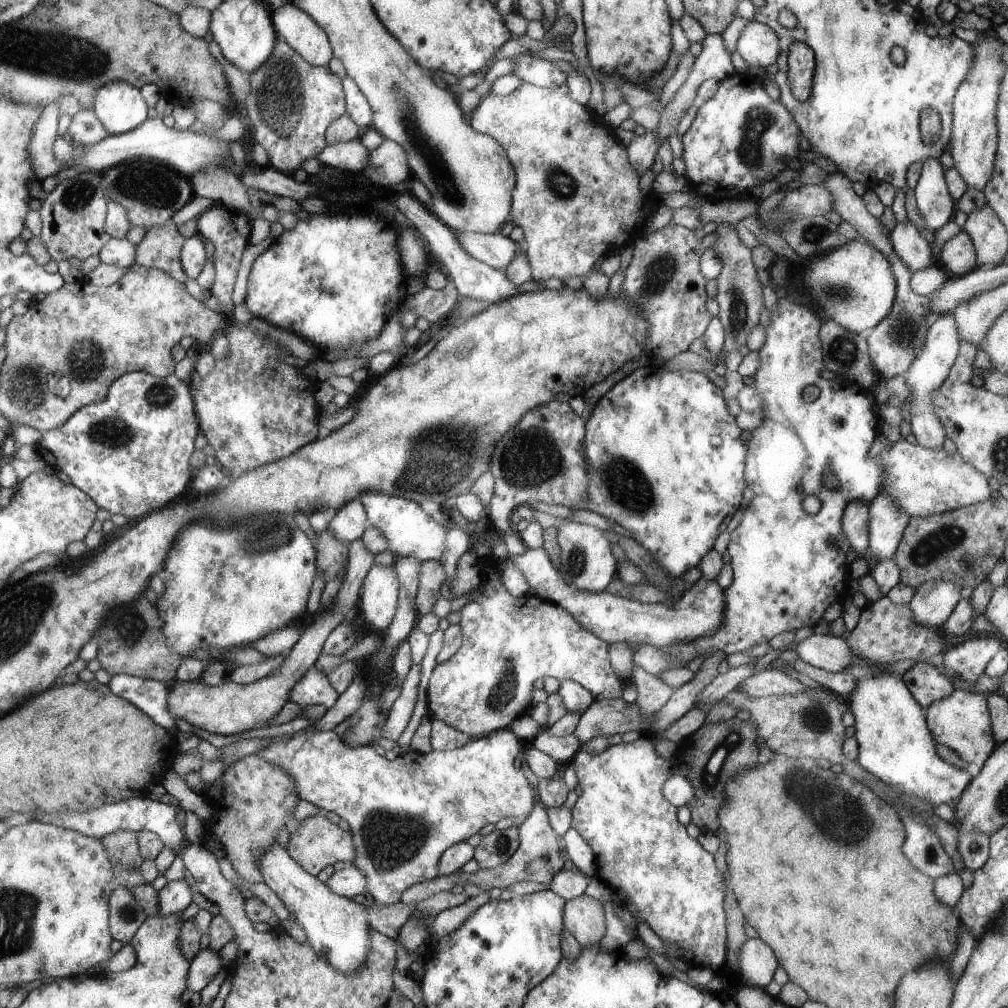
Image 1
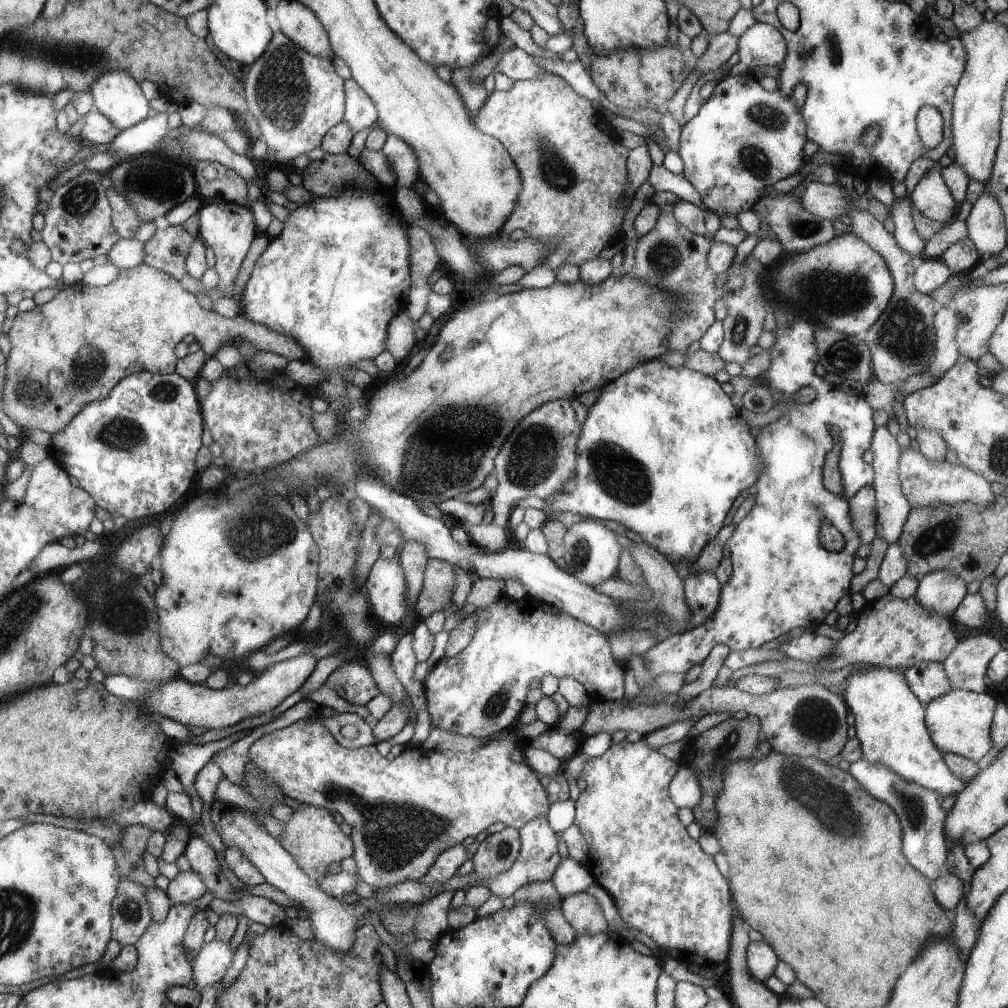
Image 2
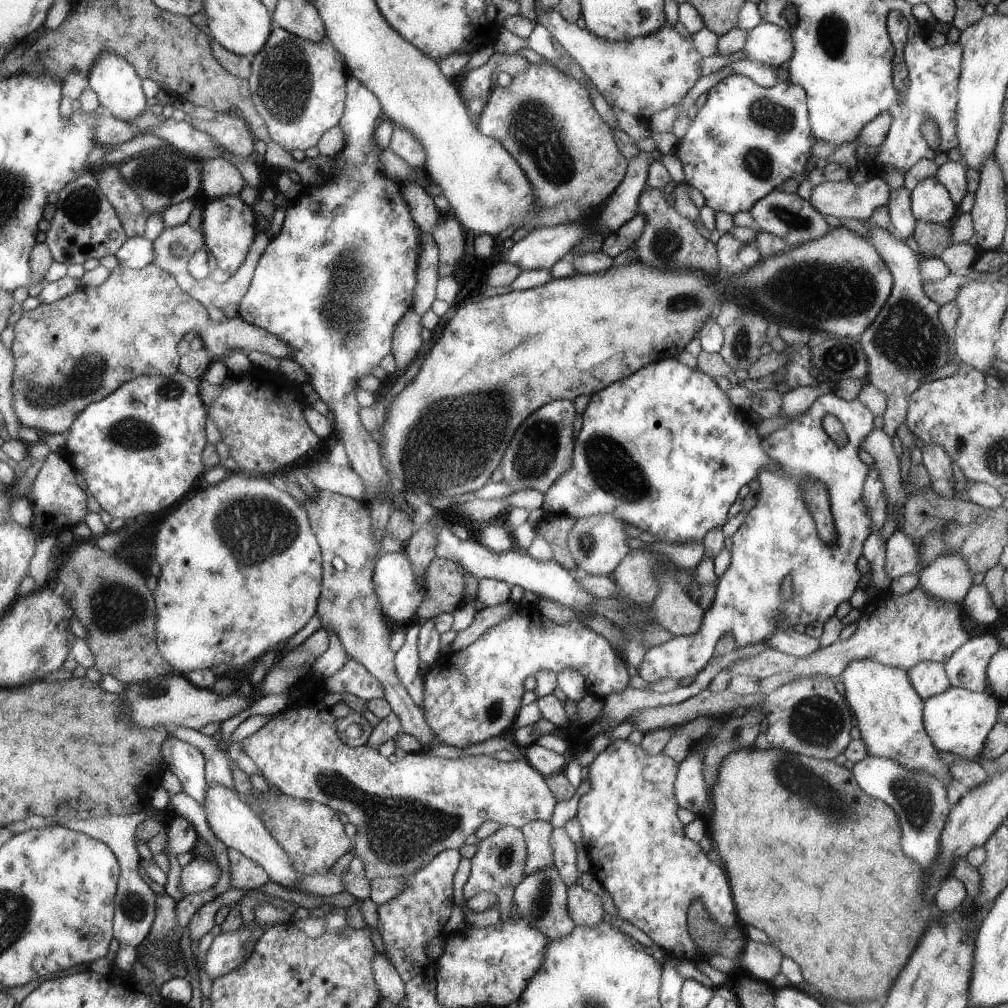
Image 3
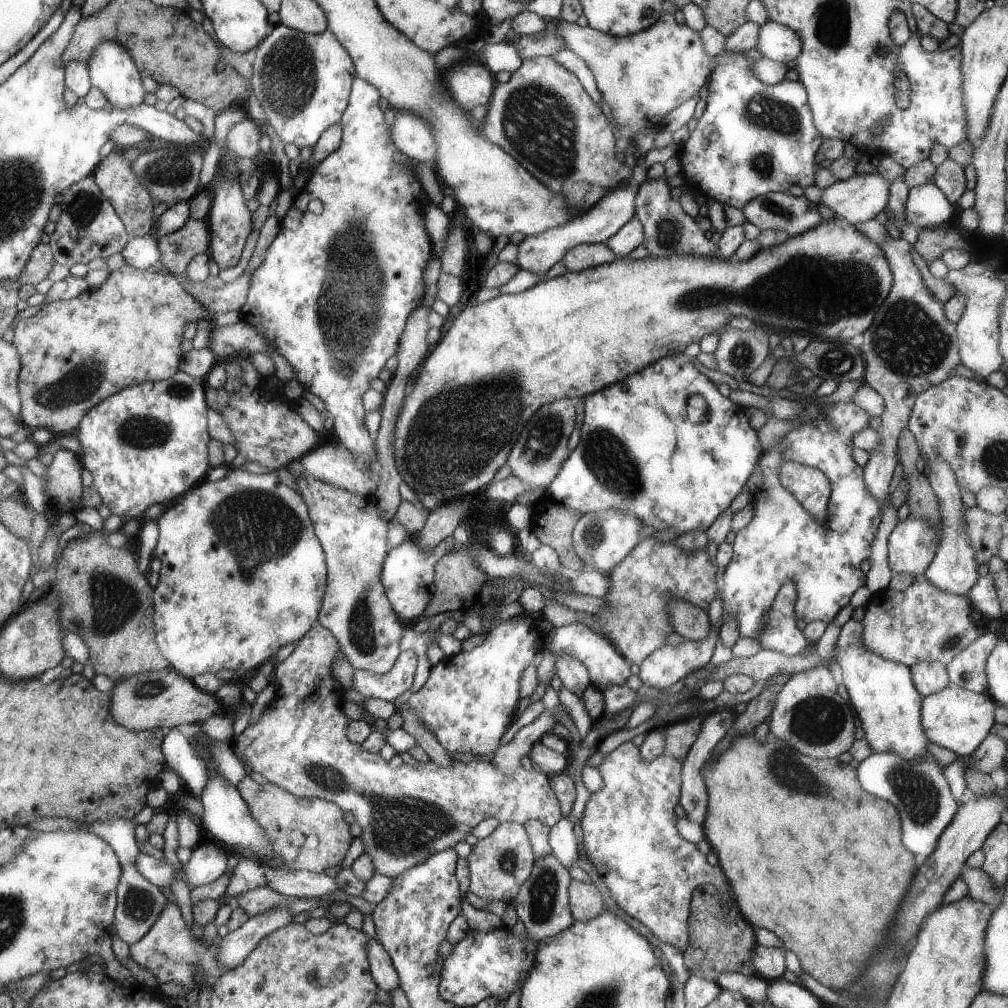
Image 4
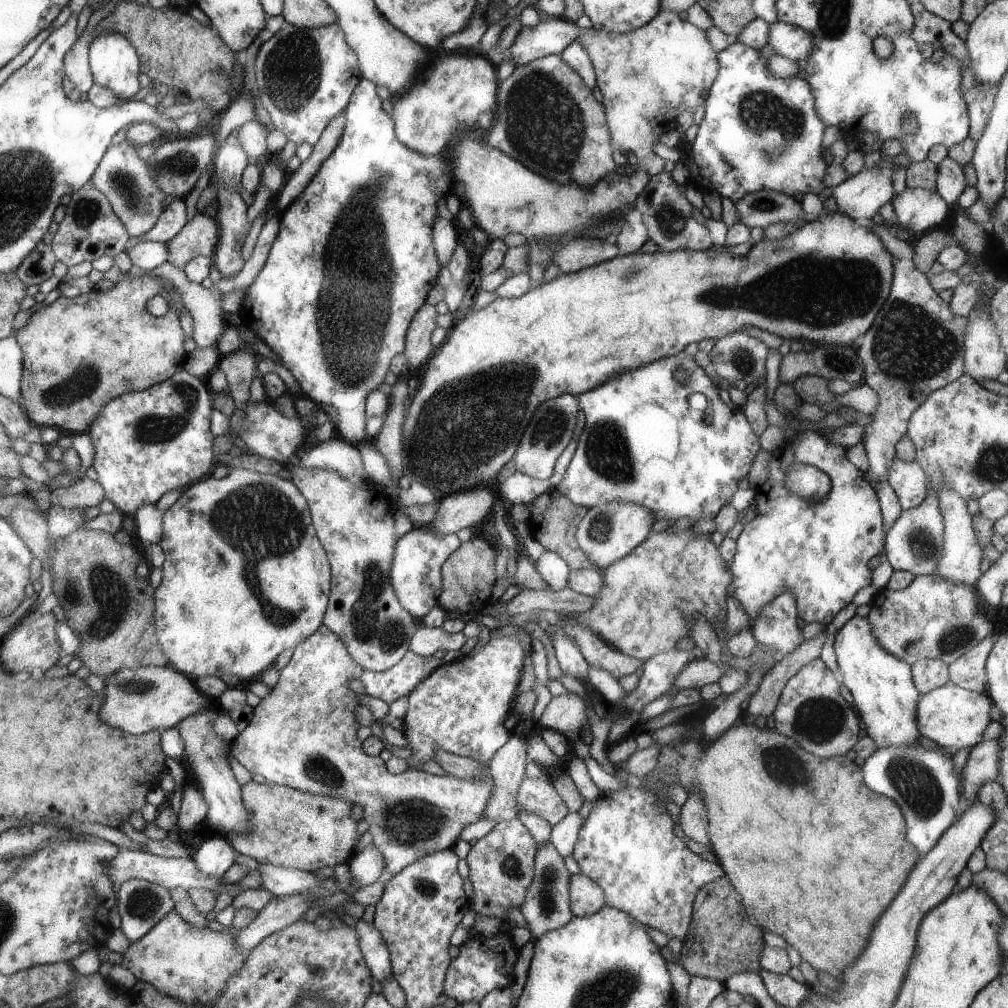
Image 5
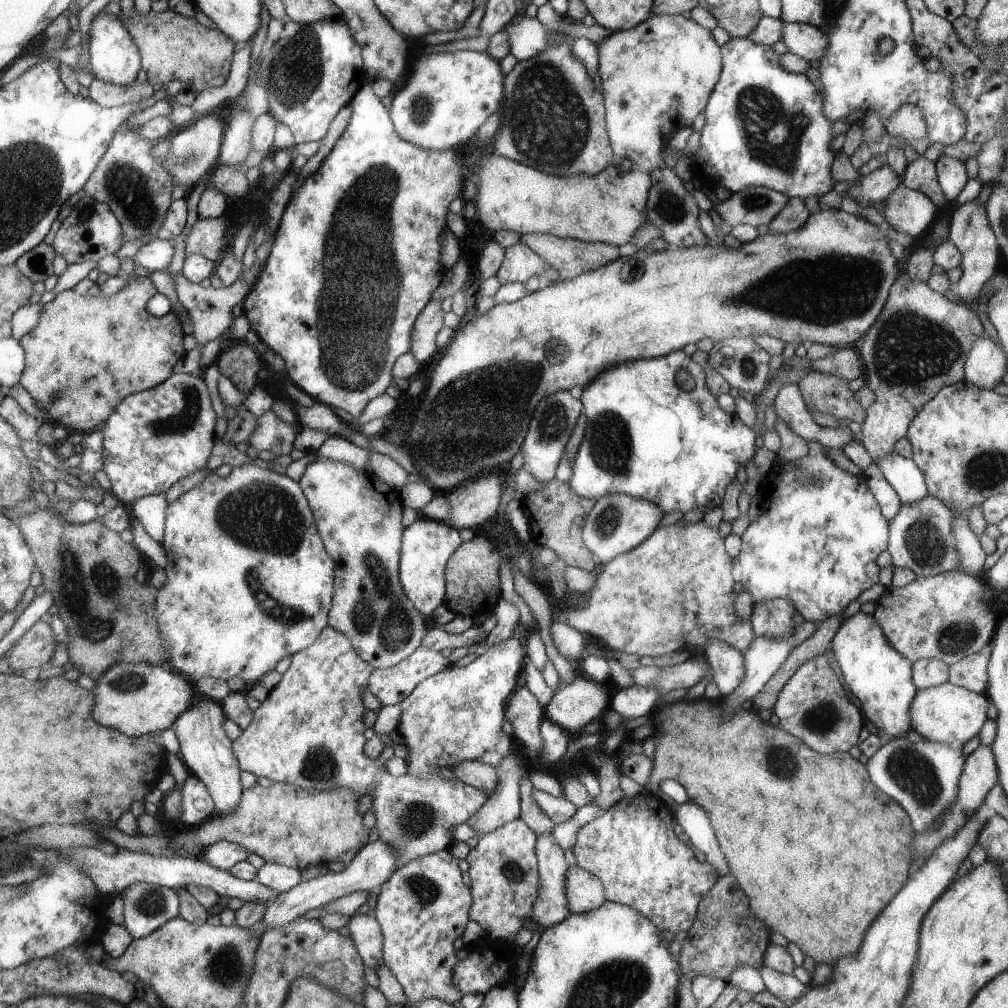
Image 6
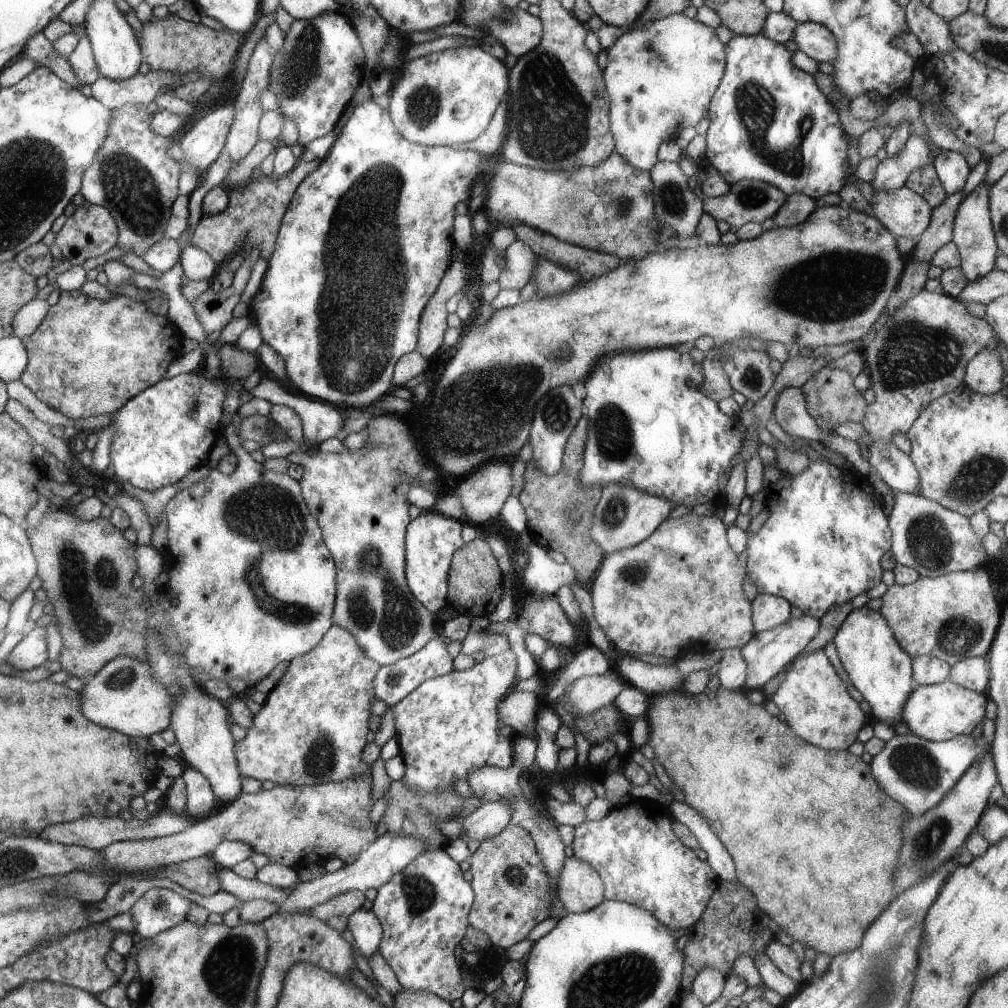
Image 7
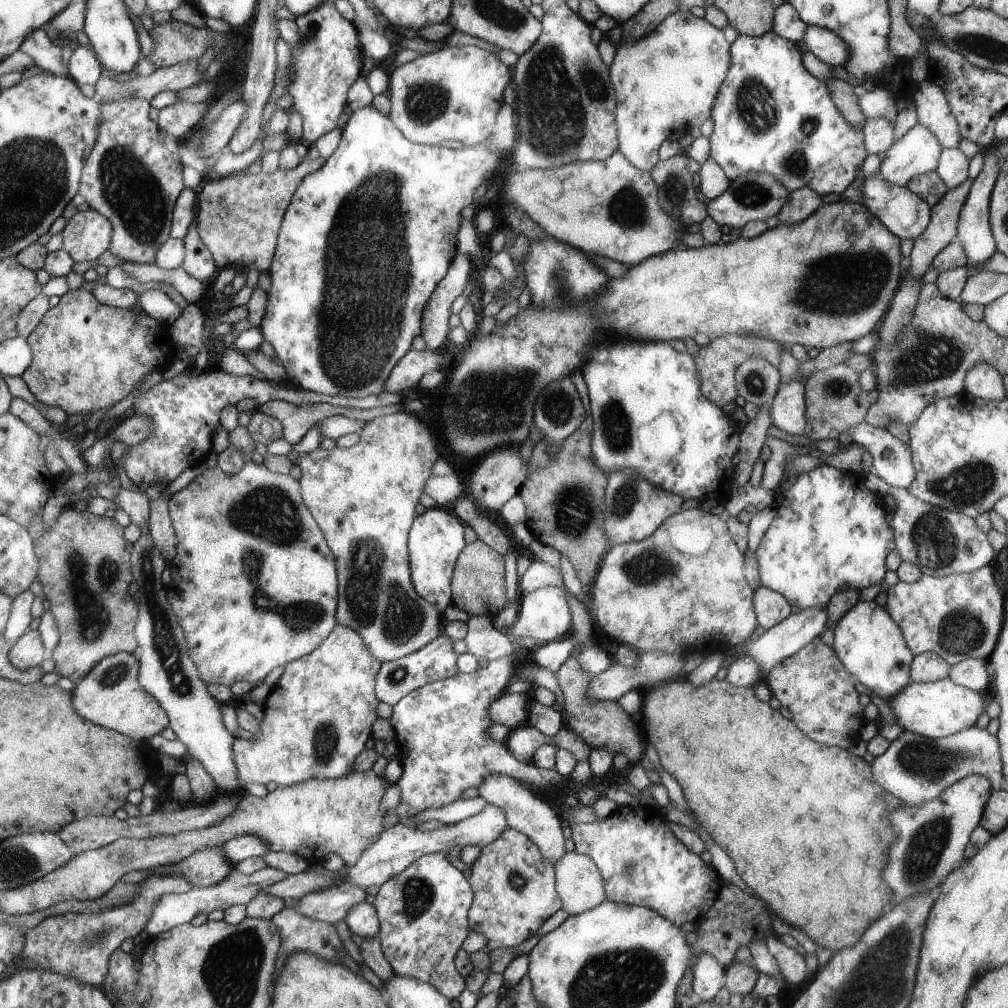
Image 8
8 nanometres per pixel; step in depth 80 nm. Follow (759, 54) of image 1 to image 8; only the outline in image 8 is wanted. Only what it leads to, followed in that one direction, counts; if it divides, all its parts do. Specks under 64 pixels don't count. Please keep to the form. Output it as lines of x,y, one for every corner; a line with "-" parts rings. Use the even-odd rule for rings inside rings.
808,25
804,42
809,51
812,51
820,60
833,66
845,66
850,53
849,46
836,34
836,32

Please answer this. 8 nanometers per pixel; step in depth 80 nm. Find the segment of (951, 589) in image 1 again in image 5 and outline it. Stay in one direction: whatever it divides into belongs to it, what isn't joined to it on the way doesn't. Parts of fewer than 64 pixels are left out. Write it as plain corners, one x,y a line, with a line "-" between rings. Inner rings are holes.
946,483
939,485
934,490
940,501
941,511
945,520
945,539
942,549
943,557
940,558
939,568
935,574
943,576
953,583
975,585
976,581
982,576
980,563
985,556
973,527
973,518
967,509
968,500
962,498

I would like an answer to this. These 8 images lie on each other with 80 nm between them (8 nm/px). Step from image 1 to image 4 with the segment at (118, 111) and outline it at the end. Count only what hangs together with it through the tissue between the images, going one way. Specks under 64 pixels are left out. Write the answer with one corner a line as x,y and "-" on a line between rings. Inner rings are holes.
104,39
87,60
89,76
94,87
99,88
112,106
116,109
135,107
144,100
144,88
140,82
139,65
136,64
132,53
116,39

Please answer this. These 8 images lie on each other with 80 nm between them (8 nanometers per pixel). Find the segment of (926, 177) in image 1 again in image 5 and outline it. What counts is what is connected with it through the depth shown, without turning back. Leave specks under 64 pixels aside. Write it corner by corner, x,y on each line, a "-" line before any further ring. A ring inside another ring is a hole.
906,187
901,193
892,197
891,204
900,226
911,229
915,237
940,228
945,218
950,216
949,204
936,191

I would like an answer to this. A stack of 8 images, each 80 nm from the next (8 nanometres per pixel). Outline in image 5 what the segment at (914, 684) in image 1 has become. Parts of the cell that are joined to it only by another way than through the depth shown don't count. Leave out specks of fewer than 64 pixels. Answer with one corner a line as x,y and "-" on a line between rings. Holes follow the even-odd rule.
940,659
915,662
911,665
911,673
921,695
950,682
948,665

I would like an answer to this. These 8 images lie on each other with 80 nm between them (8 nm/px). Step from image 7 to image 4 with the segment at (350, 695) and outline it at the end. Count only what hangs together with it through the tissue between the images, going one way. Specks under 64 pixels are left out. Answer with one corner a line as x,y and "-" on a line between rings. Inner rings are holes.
319,622
316,623
315,626
312,627
312,630
308,631
307,634
297,642
296,648
290,653
290,656
280,664
276,664
275,686
273,686
264,697
264,705
261,710
262,715
256,723
248,725
237,736
233,743
233,749
238,760
240,760
244,766
247,766
250,772
258,772
260,776
264,776
266,782
278,785
286,792
294,794
294,796
309,799
319,798
327,800
328,802
332,801
334,804
340,805
340,808
343,809
344,812
352,812
355,816
355,822
362,827
360,837
365,844
364,853
368,853
373,858
375,874
384,875
391,879
398,878
404,871
408,871
417,864
422,863
432,855
435,855
436,852
452,848
456,842
464,840
464,838
468,836
468,832
470,832
476,824
480,824
482,820
490,818
491,816
496,818
500,823
511,822
524,824
527,820
538,819
549,827
554,827
555,824
564,817
562,806
559,804
559,797
556,796
554,789
551,787
550,780
548,780
544,772
538,769
528,771
521,766
516,773
504,773
496,764
490,764
490,762
486,762
486,760
470,762
470,764
454,762
446,768
438,766
430,760
425,763
421,762
421,767
417,765
410,767
404,763
400,768
393,769
389,765
389,762
384,760
379,753
365,751
358,743
351,742
346,735
349,718
343,713
342,708
342,703
348,698
346,698
345,690
340,685
340,681
334,676
331,667
335,656
338,656
340,652
339,641
335,639
334,633
324,628

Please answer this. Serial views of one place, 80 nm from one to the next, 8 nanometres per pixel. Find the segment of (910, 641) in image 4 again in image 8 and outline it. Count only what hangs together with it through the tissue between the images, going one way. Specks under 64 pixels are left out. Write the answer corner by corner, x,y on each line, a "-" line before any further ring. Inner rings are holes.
994,565
945,577
922,575
913,583
898,581
887,588
889,615
898,623
914,655
935,652
948,664
973,658
987,661
996,648
1004,620
1004,592
998,588

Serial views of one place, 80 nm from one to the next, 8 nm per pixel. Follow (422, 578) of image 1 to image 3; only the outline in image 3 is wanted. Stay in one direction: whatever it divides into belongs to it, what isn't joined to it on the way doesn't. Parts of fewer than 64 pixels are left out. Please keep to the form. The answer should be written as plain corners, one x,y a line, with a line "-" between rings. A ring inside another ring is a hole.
434,557
425,570
423,586
425,588
425,600
418,610
420,618
424,620
434,619
435,616
444,613
454,613
457,608
463,606
466,580
471,574
460,564
453,560

